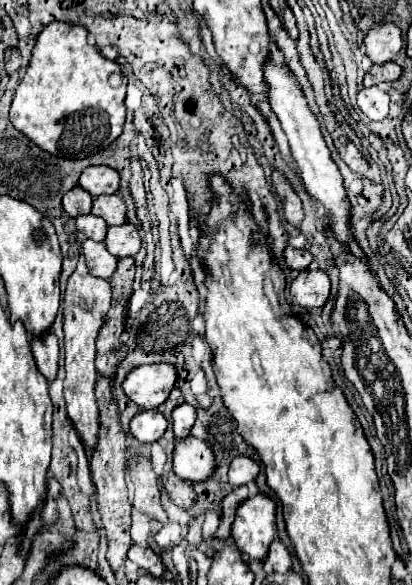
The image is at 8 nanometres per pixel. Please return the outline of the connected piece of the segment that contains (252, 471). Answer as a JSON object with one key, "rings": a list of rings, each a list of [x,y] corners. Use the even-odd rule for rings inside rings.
{"rings":[[[236,456],[232,462],[230,462],[230,468],[228,468],[228,480],[234,488],[242,486],[242,484],[248,484],[256,478],[258,474],[258,464],[250,458],[250,456]]]}

